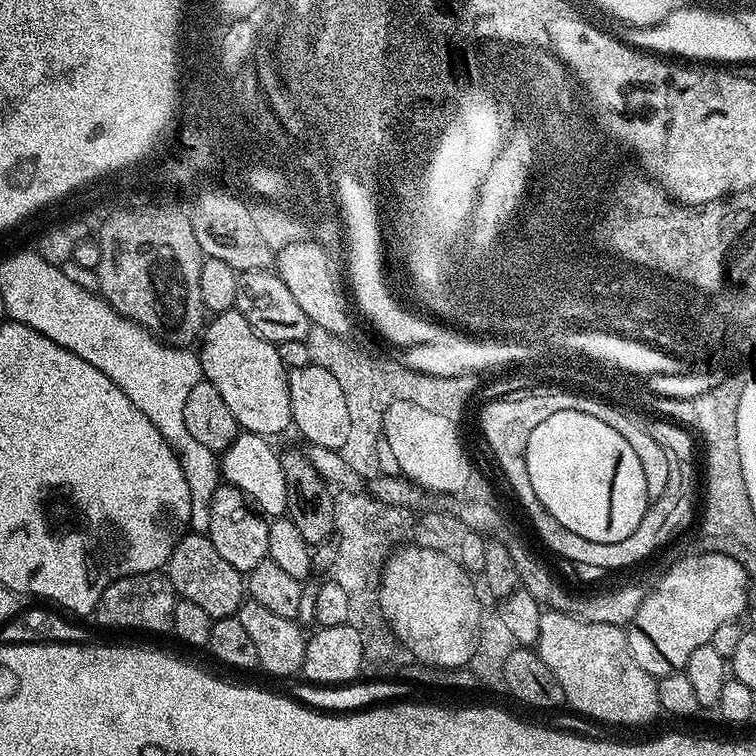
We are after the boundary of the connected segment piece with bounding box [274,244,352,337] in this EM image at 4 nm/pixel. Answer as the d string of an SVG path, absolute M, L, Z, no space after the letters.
M300 244L300 252L281 252L274 256L274 271L286 282L290 294L294 294L298 306L302 306L309 325L316 325L331 334L347 337L352 328L352 320L348 317L350 300L346 288L336 288L336 280L332 280L332 272L328 272L328 260L324 260L324 252L320 248L312 248L312 244Z

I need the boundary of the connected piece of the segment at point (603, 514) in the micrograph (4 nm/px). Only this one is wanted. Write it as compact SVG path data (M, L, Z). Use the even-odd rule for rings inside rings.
M558 410L546 422L534 426L530 442L526 442L526 470L530 474L530 486L534 486L534 494L544 509L566 530L574 530L574 534L582 534L590 542L623 545L631 541L650 503L646 474L642 474L642 465L630 442L618 430L606 426L606 422L598 422L590 414L578 414L578 410Z

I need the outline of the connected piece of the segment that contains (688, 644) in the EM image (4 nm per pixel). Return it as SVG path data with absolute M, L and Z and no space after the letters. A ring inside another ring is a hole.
M700 552L695 555L678 561L657 582L656 589L653 592L651 589L645 595L631 624L626 629L628 645L632 651L634 662L638 662L638 666L642 666L642 670L646 670L657 678L682 670L686 666L690 654L694 654L694 650L698 650L698 646L709 643L714 630L718 630L718 626L722 626L722 622L739 621L744 607L748 604L750 581L746 569L738 561L720 553Z

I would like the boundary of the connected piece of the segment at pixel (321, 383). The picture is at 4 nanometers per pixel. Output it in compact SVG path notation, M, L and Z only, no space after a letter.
M310 363L301 369L291 369L288 373L290 386L290 414L292 428L305 436L305 441L314 446L326 446L339 450L349 437L351 426L350 409L346 395L338 386L334 375L322 366Z

